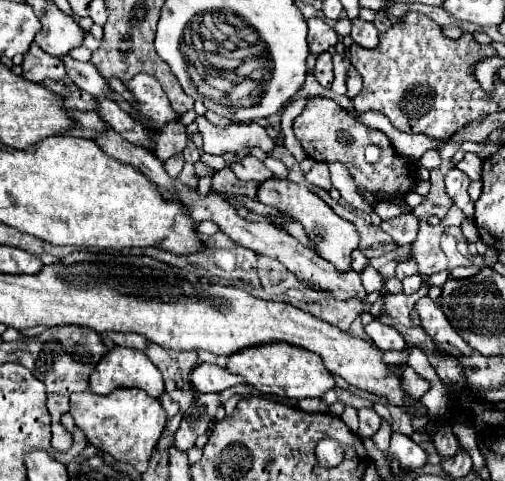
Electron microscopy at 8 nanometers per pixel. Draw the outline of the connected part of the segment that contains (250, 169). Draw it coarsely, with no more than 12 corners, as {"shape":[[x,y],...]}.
{"shape":[[251,154],[229,168],[241,180],[263,182],[273,174]]}

